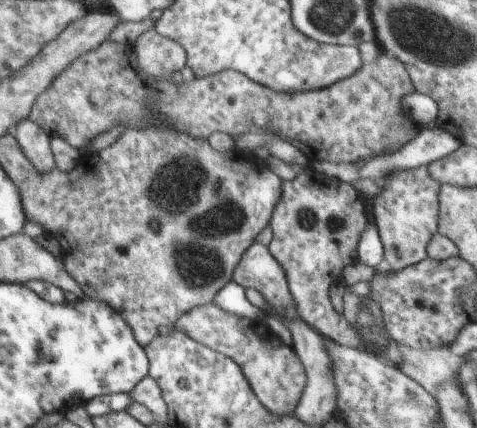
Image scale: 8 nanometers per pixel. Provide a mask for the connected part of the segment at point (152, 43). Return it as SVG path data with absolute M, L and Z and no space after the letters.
M155 28L141 33L133 43L136 65L153 79L172 79L171 75L186 65L185 48L174 39L161 35Z

